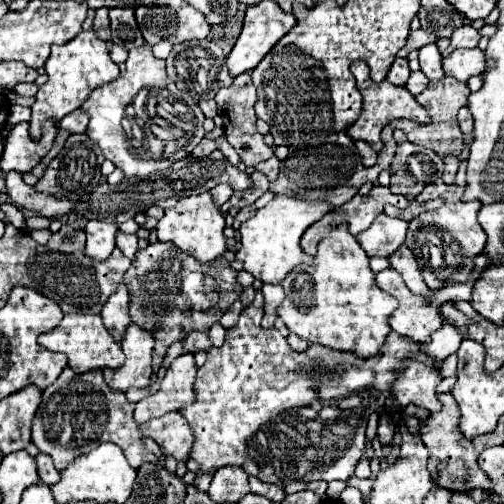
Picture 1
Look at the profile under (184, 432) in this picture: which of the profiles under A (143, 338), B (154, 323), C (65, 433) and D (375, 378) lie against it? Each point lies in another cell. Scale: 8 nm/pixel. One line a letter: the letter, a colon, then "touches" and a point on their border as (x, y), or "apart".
A: apart
B: apart
C: touches (140, 430)
D: touches (190, 428)

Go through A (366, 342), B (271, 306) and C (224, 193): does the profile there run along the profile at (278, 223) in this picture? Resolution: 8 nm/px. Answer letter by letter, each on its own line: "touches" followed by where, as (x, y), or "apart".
A: touches (295, 267)
B: touches (272, 283)
C: apart

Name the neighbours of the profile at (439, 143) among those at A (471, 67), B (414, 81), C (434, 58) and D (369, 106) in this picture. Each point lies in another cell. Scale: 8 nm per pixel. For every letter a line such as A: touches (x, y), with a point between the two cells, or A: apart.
A: touches (455, 78)
B: touches (424, 89)
C: touches (437, 79)
D: touches (425, 111)

